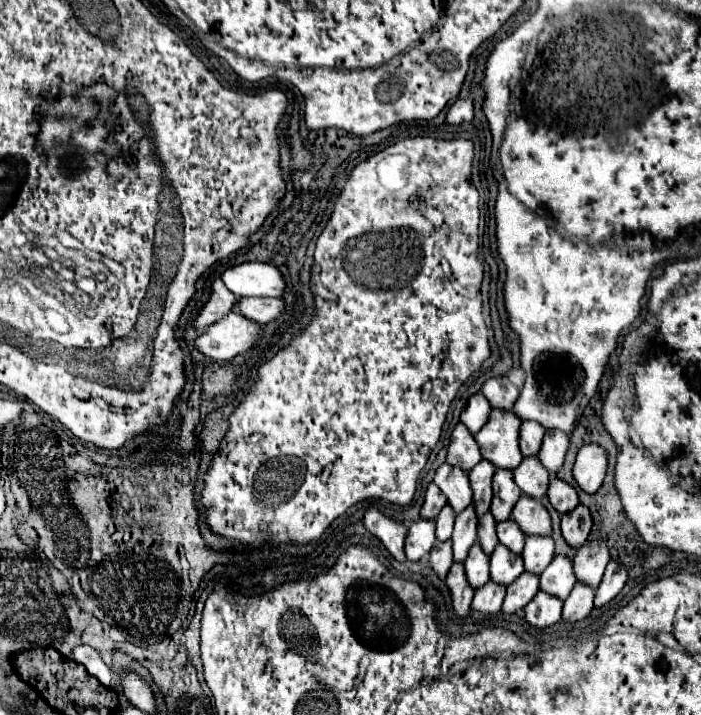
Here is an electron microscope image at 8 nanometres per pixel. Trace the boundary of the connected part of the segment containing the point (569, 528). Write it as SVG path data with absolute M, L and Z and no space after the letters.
M581 503L573 511L569 511L561 517L561 531L571 547L581 547L587 541L591 525L593 525L591 511L589 511L589 507L585 507Z

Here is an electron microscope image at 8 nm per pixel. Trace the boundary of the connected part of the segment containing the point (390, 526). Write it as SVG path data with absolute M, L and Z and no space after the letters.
M371 505L365 511L365 527L377 537L381 539L381 543L389 549L389 553L397 559L397 561L405 561L405 537L407 537L407 525L401 521L391 519L389 515L381 513L375 505Z

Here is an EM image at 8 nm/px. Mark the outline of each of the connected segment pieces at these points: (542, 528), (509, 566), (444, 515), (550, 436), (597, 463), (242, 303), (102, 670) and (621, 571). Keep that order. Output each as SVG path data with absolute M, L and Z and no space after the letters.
M525 493L519 497L519 501L515 503L511 517L517 521L517 525L525 531L525 535L551 535L551 517L549 511L545 509L543 503L537 503L535 497L525 497Z
M499 543L491 555L491 581L501 583L501 585L509 585L521 573L523 573L521 555L509 553L509 549L505 549L505 545Z
M445 505L435 521L437 521L437 539L439 541L447 541L451 537L451 533L453 533L455 513L449 509L449 505Z
M561 431L545 433L541 449L539 449L539 457L541 457L541 463L551 471L551 475L555 475L557 469L561 467L567 447L569 447L569 437L565 437L565 433Z
M597 443L583 445L577 453L577 461L573 467L573 475L579 487L587 493L595 493L601 487L605 473L607 473L607 451Z
M241 297L237 303L239 313L257 321L257 323L271 323L285 313L283 299L267 299L267 297Z
M79 645L77 649L73 649L73 661L85 665L85 669L87 669L93 677L97 677L105 687L111 685L111 669L101 661L99 653L97 653L93 647L89 647L89 645Z
M611 561L605 569L603 581L599 583L599 587L595 591L595 607L609 603L625 587L625 583L627 583L625 565L617 565L617 561Z

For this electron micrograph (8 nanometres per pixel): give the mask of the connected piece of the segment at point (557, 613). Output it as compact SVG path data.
M539 591L525 607L525 621L533 627L549 627L561 619L563 601L559 597L549 597L549 593Z

